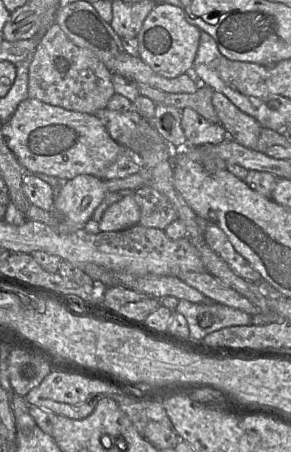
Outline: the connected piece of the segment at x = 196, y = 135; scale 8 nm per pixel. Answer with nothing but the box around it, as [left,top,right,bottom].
[181,108,229,147]

